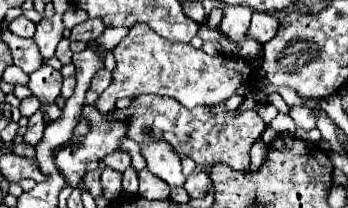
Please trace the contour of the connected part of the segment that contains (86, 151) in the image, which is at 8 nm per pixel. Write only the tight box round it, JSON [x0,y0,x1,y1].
[55,103,127,187]

